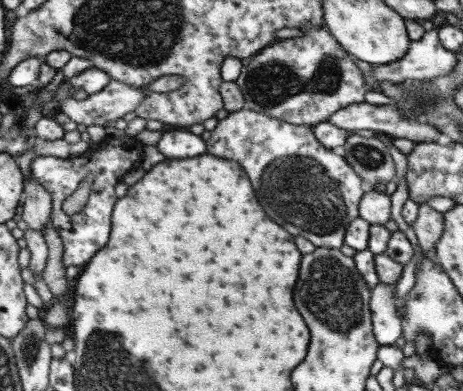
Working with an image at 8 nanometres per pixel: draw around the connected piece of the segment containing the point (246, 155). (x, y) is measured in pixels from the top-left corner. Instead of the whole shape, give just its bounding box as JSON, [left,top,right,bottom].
[207,108,364,247]

